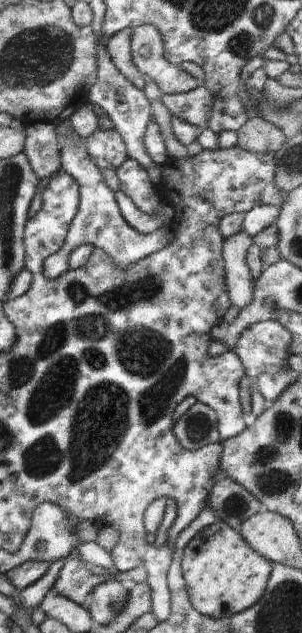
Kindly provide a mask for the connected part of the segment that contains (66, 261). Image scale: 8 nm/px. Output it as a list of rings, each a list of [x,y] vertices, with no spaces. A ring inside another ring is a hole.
[[[91,103],[81,105],[69,120],[56,127],[60,143],[61,169],[65,170],[78,183],[80,202],[73,221],[69,223],[64,244],[48,256],[42,263],[47,279],[55,279],[67,270],[75,270],[85,265],[95,248],[101,248],[120,270],[127,270],[139,260],[171,245],[174,234],[164,226],[174,215],[171,206],[162,205],[155,214],[141,211],[134,201],[121,190],[112,192],[105,183],[100,169],[86,152],[86,139],[100,127],[99,117]]]

